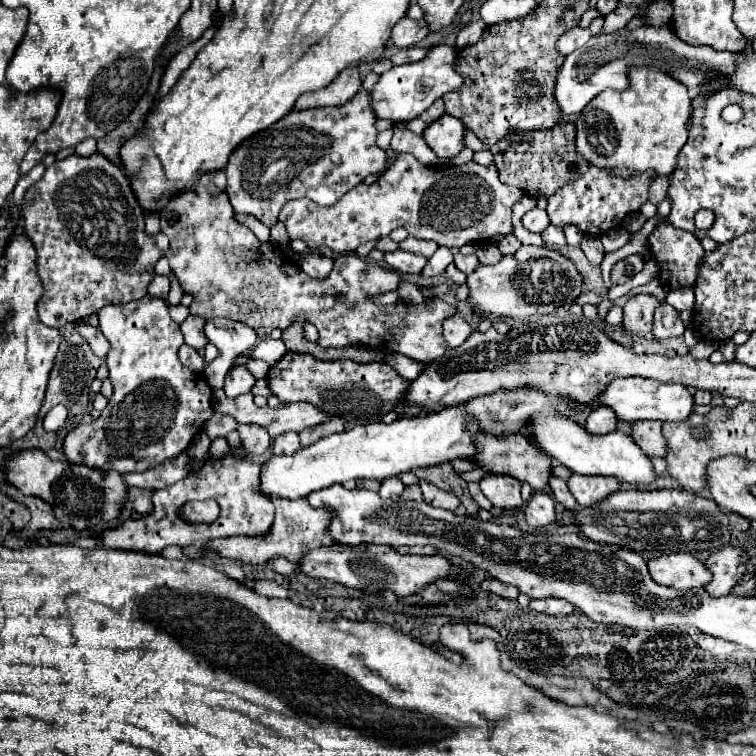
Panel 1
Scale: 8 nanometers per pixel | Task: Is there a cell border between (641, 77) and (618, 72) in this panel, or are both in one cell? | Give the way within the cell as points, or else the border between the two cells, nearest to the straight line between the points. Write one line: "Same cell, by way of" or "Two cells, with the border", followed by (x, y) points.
Two cells, with the border (600, 93), (607, 89), (623, 92), (630, 88), (628, 72), (633, 67), (647, 66), (661, 70), (669, 75)

